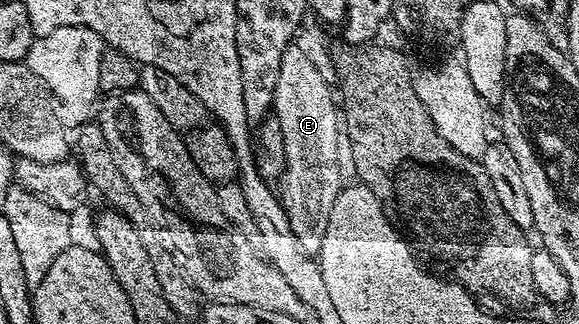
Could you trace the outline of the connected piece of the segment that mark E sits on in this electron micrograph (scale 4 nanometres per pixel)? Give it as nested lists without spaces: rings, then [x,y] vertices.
[[[287,46],[281,56],[281,72],[277,72],[275,85],[274,117],[281,124],[281,136],[285,136],[285,168],[281,179],[281,201],[289,218],[289,228],[297,238],[300,248],[310,256],[318,255],[325,240],[325,228],[329,228],[329,212],[333,212],[333,200],[337,200],[341,189],[341,171],[337,152],[337,128],[341,124],[341,110],[337,98],[331,95],[332,83],[313,68],[301,48]]]

